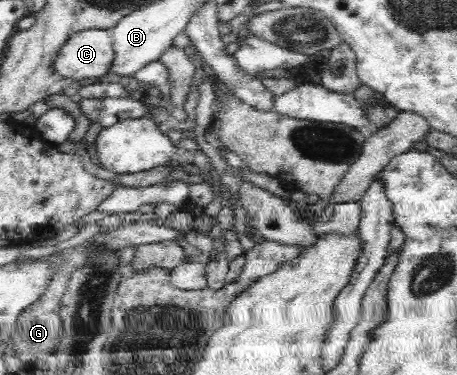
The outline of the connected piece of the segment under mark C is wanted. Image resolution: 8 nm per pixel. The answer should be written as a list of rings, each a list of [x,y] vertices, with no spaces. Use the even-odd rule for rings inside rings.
[[[108,29],[82,30],[69,36],[54,56],[52,70],[60,78],[77,81],[96,79],[109,73],[115,49]]]

